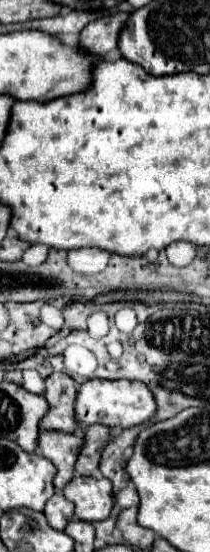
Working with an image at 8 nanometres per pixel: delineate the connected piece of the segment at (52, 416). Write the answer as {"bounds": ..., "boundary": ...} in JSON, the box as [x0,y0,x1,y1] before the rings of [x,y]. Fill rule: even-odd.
{"bounds":[41,372,81,434],"boundary":[[[53,372],[47,380],[45,398],[51,406],[47,416],[41,422],[45,430],[59,430],[75,434],[81,430],[81,424],[75,418],[75,398],[77,398],[77,382],[61,372]]]}

